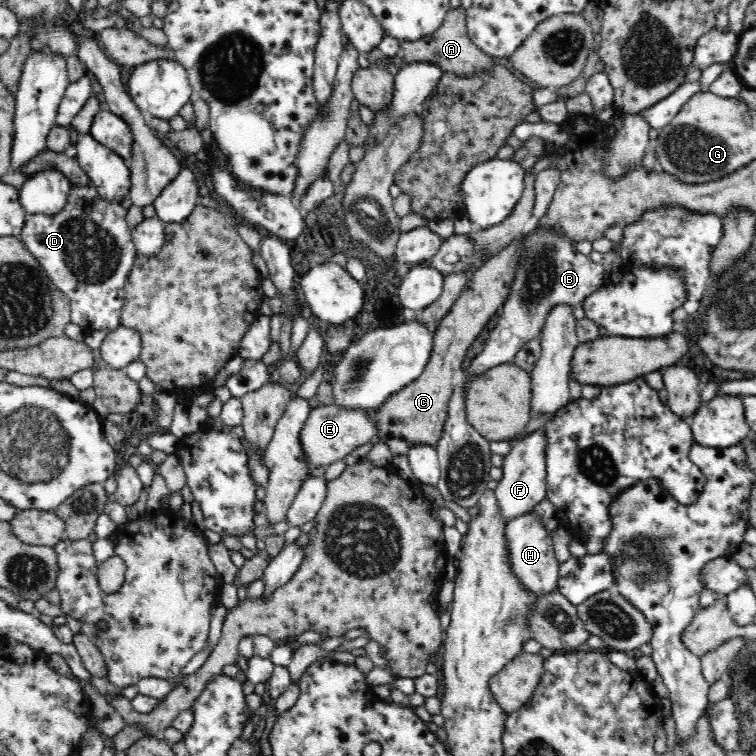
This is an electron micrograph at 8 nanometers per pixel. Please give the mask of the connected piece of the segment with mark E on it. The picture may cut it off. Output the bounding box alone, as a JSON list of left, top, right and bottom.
[298,405,377,470]

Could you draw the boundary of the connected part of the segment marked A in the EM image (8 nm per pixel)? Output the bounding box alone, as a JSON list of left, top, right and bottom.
[394,5,496,78]

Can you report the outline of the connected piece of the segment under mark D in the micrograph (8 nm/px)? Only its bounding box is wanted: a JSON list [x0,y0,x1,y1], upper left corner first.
[20,183,137,335]

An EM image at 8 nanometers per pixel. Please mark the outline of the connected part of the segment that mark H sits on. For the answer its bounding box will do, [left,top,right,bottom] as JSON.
[503,512,559,596]

